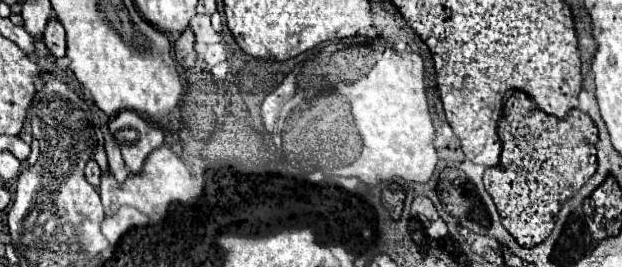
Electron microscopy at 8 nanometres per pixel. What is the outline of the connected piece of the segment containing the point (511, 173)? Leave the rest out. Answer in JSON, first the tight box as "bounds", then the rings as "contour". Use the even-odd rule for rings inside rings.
{"bounds":[484,91,598,247],"contour":[[[512,91],[498,121],[498,137],[502,143],[500,161],[484,171],[484,187],[494,199],[506,231],[518,245],[534,247],[550,235],[562,203],[596,171],[598,131],[580,109],[558,119],[540,111],[522,91]]]}

